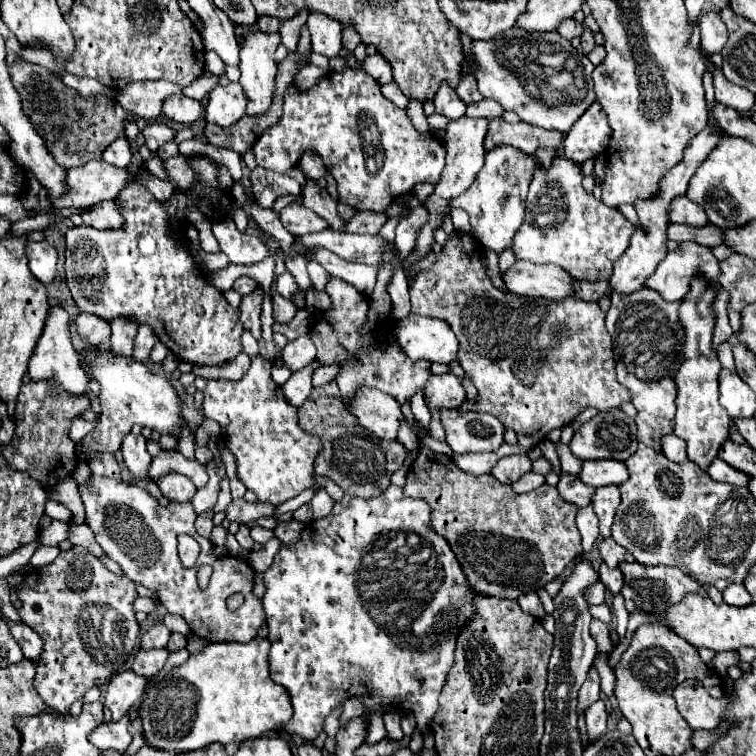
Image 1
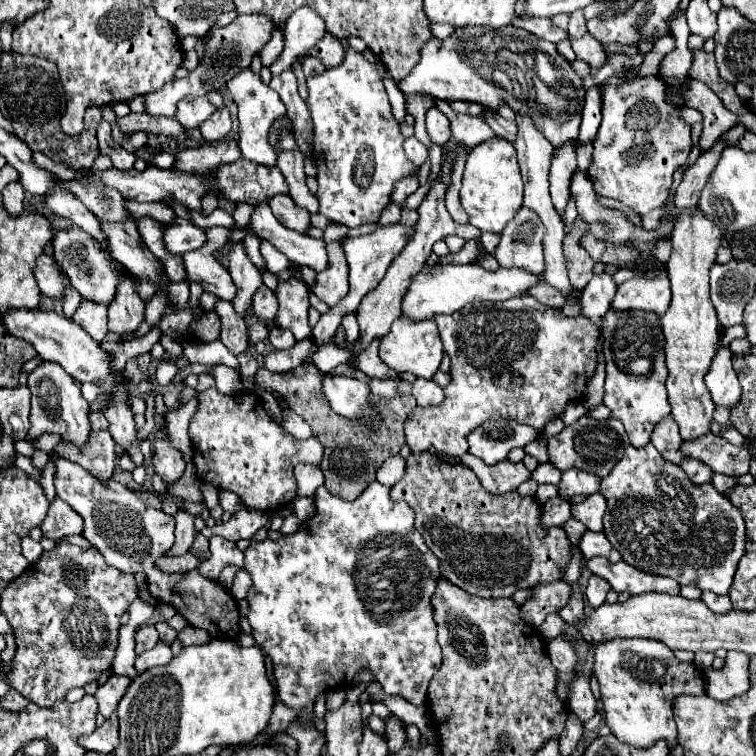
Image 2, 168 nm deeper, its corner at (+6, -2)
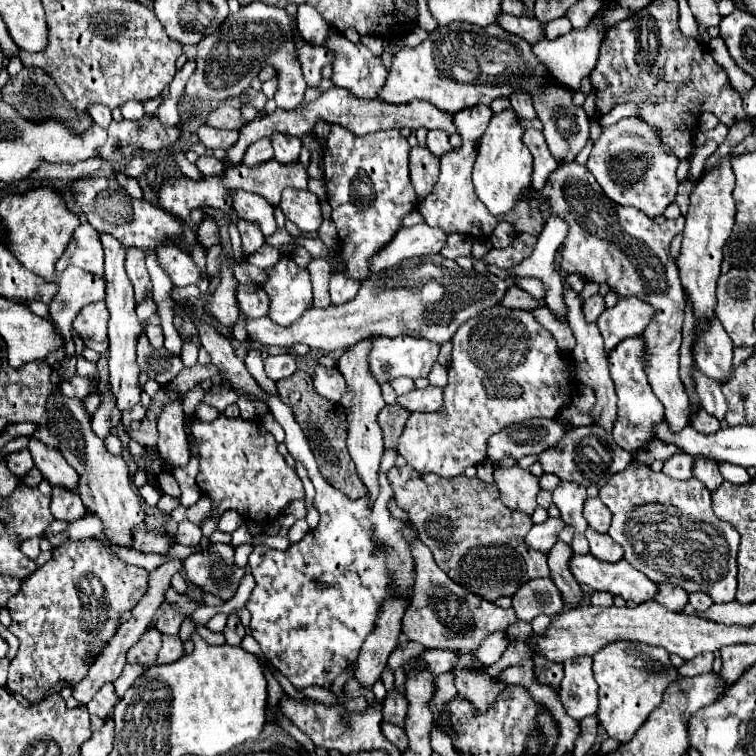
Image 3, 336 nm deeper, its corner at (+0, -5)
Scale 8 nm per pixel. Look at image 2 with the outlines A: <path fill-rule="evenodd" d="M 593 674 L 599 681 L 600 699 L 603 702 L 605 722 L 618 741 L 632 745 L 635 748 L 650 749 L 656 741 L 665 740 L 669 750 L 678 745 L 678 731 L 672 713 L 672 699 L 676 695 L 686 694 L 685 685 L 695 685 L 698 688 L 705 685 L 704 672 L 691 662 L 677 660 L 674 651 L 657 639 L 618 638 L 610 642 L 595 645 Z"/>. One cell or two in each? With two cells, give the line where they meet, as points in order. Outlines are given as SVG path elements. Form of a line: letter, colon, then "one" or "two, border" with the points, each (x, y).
A: one

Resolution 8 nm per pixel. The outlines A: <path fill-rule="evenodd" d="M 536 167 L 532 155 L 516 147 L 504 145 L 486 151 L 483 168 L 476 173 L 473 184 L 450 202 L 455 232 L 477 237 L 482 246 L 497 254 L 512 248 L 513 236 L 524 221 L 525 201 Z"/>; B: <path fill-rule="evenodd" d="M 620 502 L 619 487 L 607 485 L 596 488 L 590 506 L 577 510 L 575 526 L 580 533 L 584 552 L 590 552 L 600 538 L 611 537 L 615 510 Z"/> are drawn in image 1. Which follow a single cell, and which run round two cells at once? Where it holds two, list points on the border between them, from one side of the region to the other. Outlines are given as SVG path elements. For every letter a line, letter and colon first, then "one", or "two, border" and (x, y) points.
A: two, border (453, 209), (455, 207), (461, 208), (467, 214), (471, 233)
B: two, border (590, 506), (597, 520), (600, 537)

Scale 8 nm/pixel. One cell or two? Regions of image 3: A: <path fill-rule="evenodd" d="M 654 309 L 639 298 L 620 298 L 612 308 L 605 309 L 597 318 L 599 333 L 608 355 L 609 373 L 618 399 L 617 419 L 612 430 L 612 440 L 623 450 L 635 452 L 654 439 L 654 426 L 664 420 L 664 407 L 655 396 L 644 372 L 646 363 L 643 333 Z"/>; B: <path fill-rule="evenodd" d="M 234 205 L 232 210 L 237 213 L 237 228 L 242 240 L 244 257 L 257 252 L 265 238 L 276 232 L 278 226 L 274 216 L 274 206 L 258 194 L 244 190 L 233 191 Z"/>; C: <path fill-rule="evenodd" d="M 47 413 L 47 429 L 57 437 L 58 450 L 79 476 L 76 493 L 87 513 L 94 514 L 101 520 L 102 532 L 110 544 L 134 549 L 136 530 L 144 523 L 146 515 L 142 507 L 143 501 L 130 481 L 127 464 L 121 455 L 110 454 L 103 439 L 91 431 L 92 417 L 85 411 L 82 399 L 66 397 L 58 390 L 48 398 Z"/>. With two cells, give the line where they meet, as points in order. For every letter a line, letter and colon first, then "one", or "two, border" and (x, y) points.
A: two, border (642, 335), (627, 337), (608, 355)
B: two, border (239, 218), (253, 221), (265, 237)
C: one

